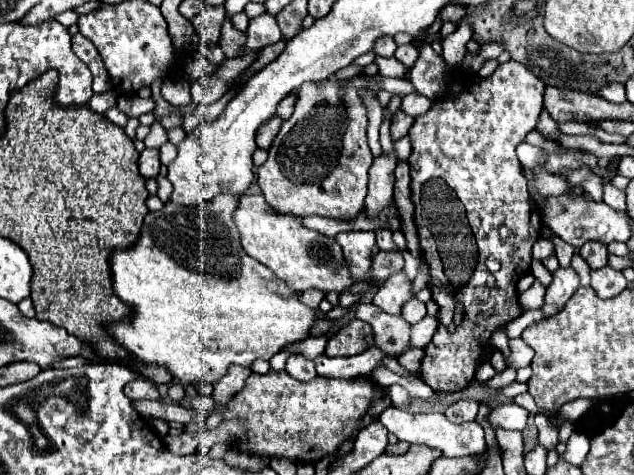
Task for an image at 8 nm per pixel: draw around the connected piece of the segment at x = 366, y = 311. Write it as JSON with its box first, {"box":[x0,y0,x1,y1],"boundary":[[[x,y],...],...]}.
{"box":[354,304,410,356],"boundary":[[[356,304],[354,308],[356,318],[368,322],[374,328],[374,336],[376,336],[376,346],[386,352],[386,354],[394,354],[400,356],[402,352],[406,352],[410,348],[410,324],[398,314],[398,316],[390,316],[386,312],[382,312],[378,306],[374,304]]]}

